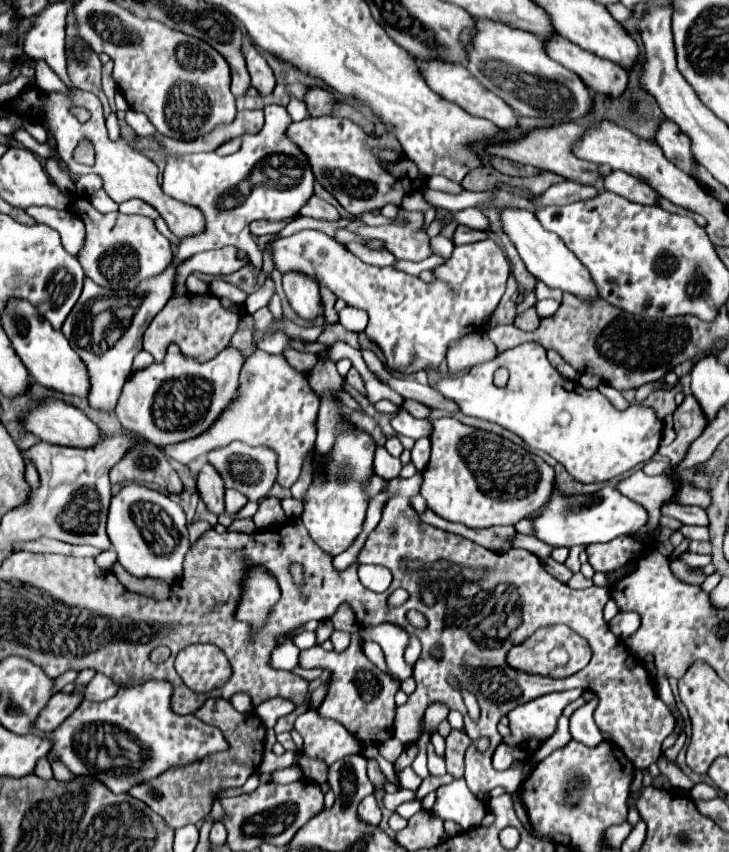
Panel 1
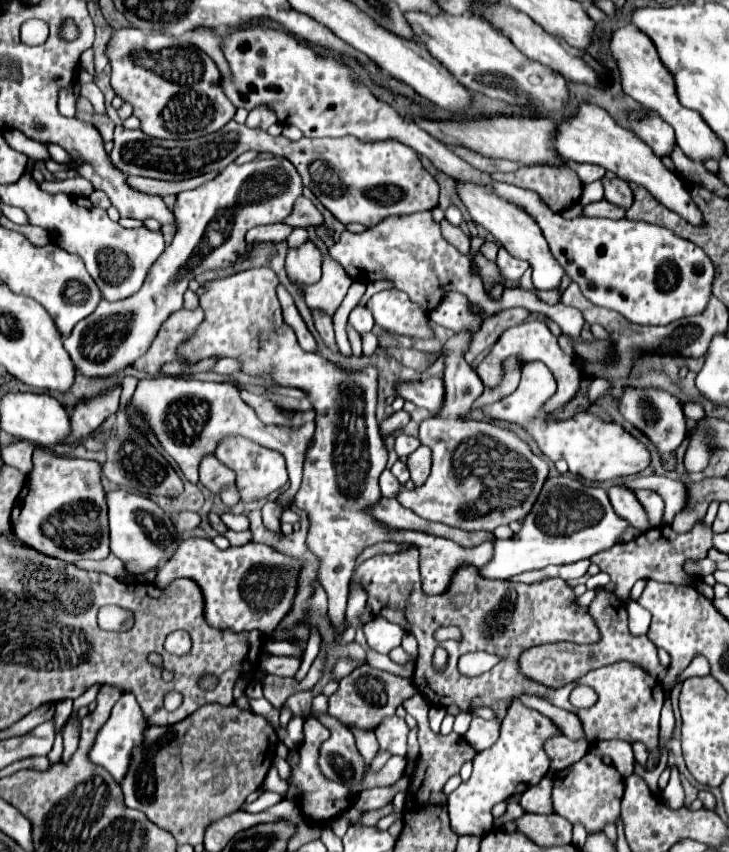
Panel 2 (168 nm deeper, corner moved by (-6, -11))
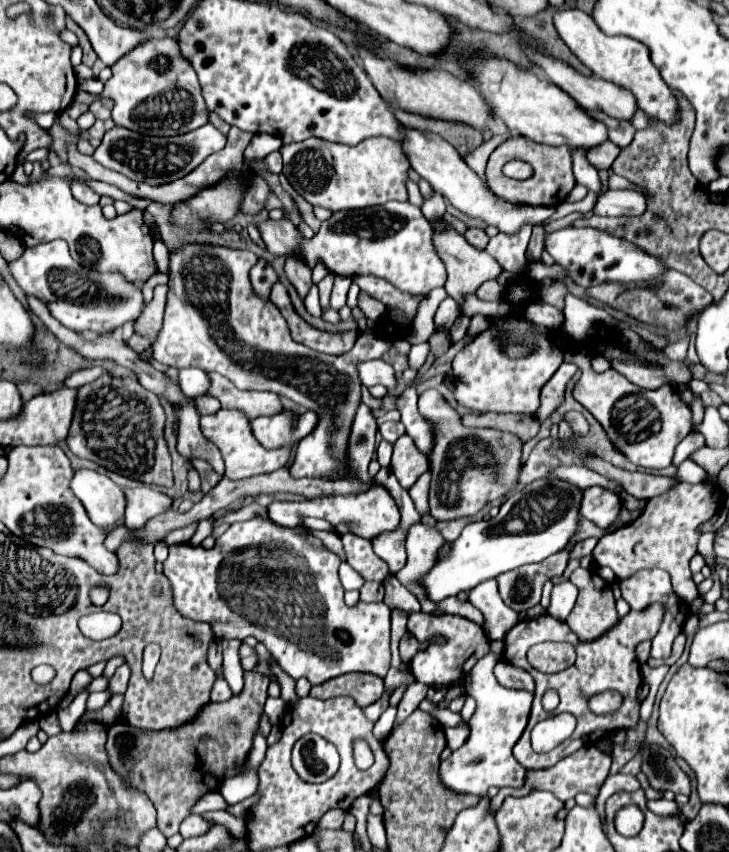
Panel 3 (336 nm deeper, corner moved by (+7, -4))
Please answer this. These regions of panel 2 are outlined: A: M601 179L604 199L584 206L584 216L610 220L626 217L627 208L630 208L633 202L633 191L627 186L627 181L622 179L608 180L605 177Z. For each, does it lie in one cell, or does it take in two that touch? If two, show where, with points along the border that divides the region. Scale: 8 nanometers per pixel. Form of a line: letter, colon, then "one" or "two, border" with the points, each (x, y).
A: two, border (604, 199), (613, 204), (621, 205), (626, 209)

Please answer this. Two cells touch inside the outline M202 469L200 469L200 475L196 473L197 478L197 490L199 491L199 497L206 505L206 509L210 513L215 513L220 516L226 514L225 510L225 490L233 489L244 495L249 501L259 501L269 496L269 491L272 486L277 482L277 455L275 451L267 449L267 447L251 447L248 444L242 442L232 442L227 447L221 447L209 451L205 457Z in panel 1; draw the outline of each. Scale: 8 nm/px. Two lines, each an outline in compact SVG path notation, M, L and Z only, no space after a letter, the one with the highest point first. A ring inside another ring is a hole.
M232 442L227 447L209 451L205 461L216 468L224 481L225 490L233 489L249 501L259 501L269 496L269 491L277 482L277 455L267 447L251 447L242 442Z
M204 461L200 475L196 473L199 497L210 513L220 516L226 514L225 485L216 468Z

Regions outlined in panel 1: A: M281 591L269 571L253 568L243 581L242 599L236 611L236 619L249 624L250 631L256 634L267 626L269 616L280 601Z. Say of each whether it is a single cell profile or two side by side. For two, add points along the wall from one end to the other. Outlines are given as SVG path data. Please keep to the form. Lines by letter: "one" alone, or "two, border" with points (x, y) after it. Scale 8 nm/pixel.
A: one

